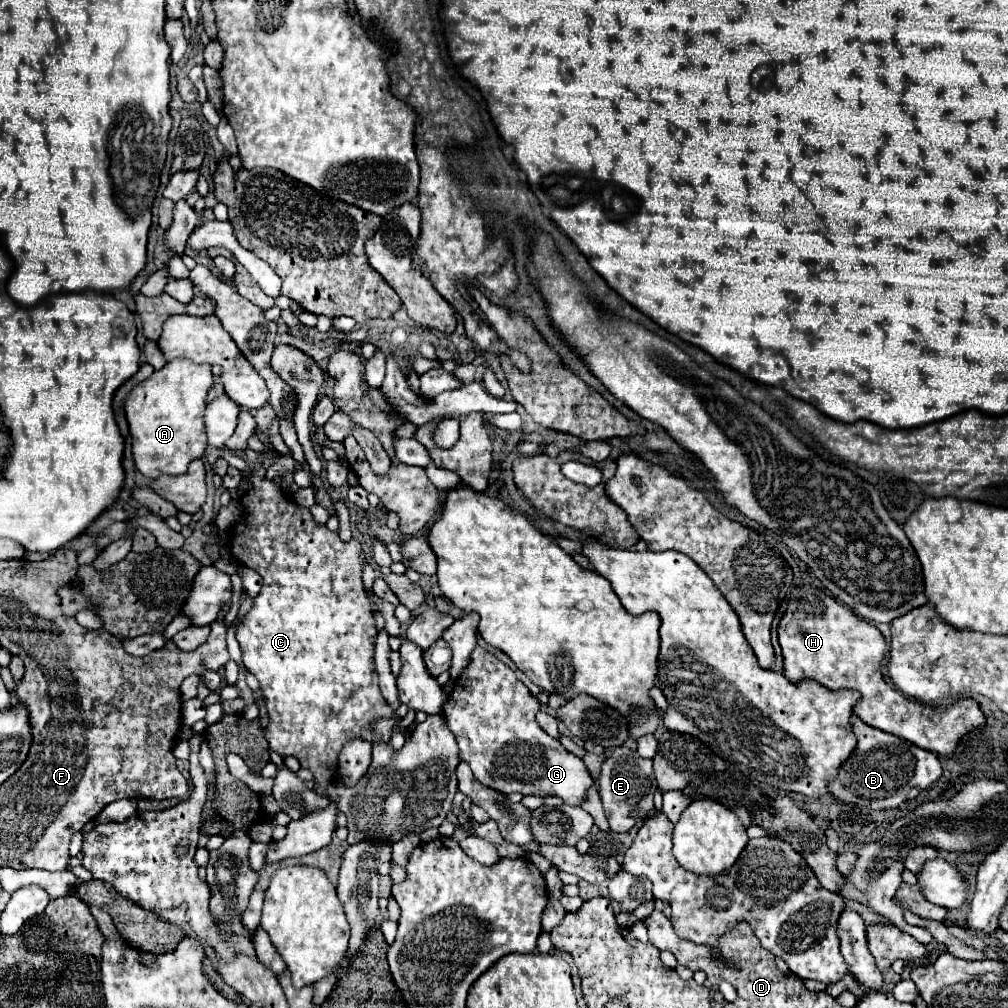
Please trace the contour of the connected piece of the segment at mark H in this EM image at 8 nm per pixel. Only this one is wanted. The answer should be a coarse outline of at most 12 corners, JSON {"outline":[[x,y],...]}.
{"outline":[[820,588],[792,590],[784,676],[858,690],[862,722],[952,756],[986,724],[888,686],[882,632]]}

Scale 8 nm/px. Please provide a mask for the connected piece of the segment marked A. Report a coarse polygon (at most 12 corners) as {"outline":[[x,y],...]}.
{"outline":[[172,360],[128,394],[136,468],[184,474],[208,446],[208,364]]}

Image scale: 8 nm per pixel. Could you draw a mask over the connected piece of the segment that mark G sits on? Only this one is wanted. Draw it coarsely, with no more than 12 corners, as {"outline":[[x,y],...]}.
{"outline":[[476,646],[444,704],[460,760],[502,794],[582,806],[582,758]]}

